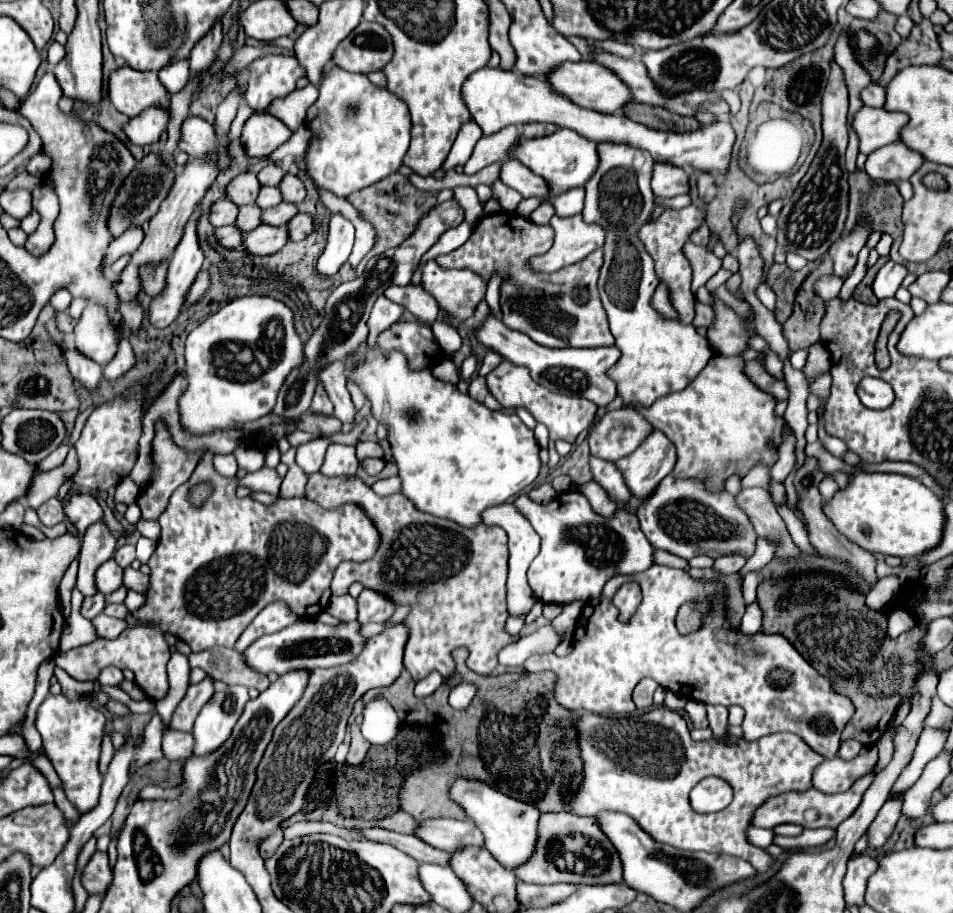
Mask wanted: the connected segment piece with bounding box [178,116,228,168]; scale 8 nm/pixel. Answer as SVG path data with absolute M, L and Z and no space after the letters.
M188 116L182 122L178 148L184 150L190 158L200 158L200 156L206 156L210 152L216 152L220 168L224 168L228 162L228 152L224 150L224 144L216 142L214 128L196 116Z

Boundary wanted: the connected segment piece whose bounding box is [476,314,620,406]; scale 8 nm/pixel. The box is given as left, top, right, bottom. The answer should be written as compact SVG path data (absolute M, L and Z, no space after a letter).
M488 314L484 322L476 328L476 338L486 348L498 352L502 358L510 360L512 364L526 366L530 370L530 376L534 382L542 384L550 392L564 394L564 396L582 396L592 400L596 406L606 406L616 398L616 384L606 376L606 370L616 364L620 358L620 350L614 346L610 348L544 348L536 344L532 338L528 338L522 332L510 330L504 326L500 318L494 314Z

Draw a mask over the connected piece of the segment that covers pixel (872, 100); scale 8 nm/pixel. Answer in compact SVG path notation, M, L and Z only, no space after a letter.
M872 82L860 92L860 100L864 102L864 106L880 108L880 106L884 106L884 88L880 84Z

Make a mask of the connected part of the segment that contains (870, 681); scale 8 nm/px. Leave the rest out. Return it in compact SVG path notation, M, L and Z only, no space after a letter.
M812 574L812 576L798 576L790 580L784 580L782 584L770 584L764 582L758 586L758 604L762 610L762 632L764 634L782 634L800 654L804 660L808 660L824 678L830 680L832 688L848 696L852 704L856 706L854 716L848 720L848 724L842 730L842 740L856 738L860 744L872 744L872 740L880 740L884 730L888 728L898 702L906 694L914 694L916 676L920 674L920 642L926 634L924 628L916 626L910 632L900 634L896 640L892 640L886 632L886 614L872 614L864 606L864 594L848 590L840 580L834 580L832 576Z

